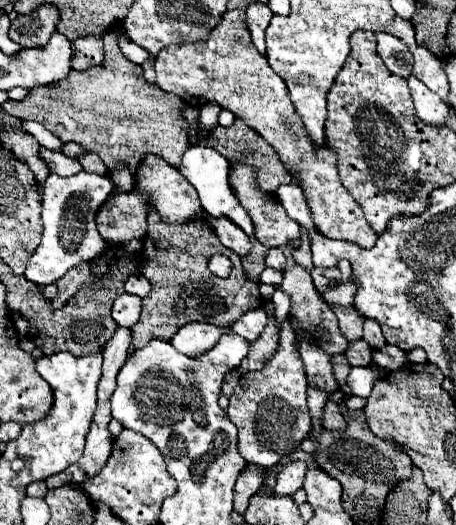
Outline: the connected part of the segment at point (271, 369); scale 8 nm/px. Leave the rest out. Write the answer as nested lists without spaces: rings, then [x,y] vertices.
[[[288,320],[282,324],[280,346],[272,360],[258,372],[248,372],[240,378],[240,384],[230,398],[226,410],[232,424],[238,426],[238,452],[248,464],[270,468],[284,456],[292,454],[310,432],[310,414],[306,408],[306,374],[300,354],[296,352],[292,326]]]

